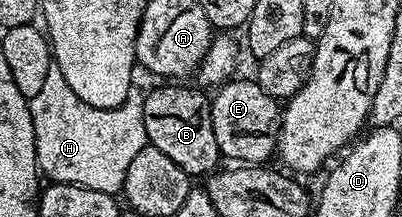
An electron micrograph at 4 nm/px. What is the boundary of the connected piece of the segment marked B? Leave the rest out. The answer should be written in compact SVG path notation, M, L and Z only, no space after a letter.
M160 84L157 90L147 91L144 94L144 123L146 124L146 136L148 137L149 143L154 148L158 148L159 151L164 152L166 155L170 156L174 160L174 164L178 164L178 167L184 169L189 176L196 176L196 174L201 174L201 176L207 176L217 169L221 165L222 155L220 149L218 148L218 140L214 140L214 124L212 123L212 103L210 101L209 95L205 93L203 89L195 88L196 90L191 90L190 87L184 86L188 84Z

